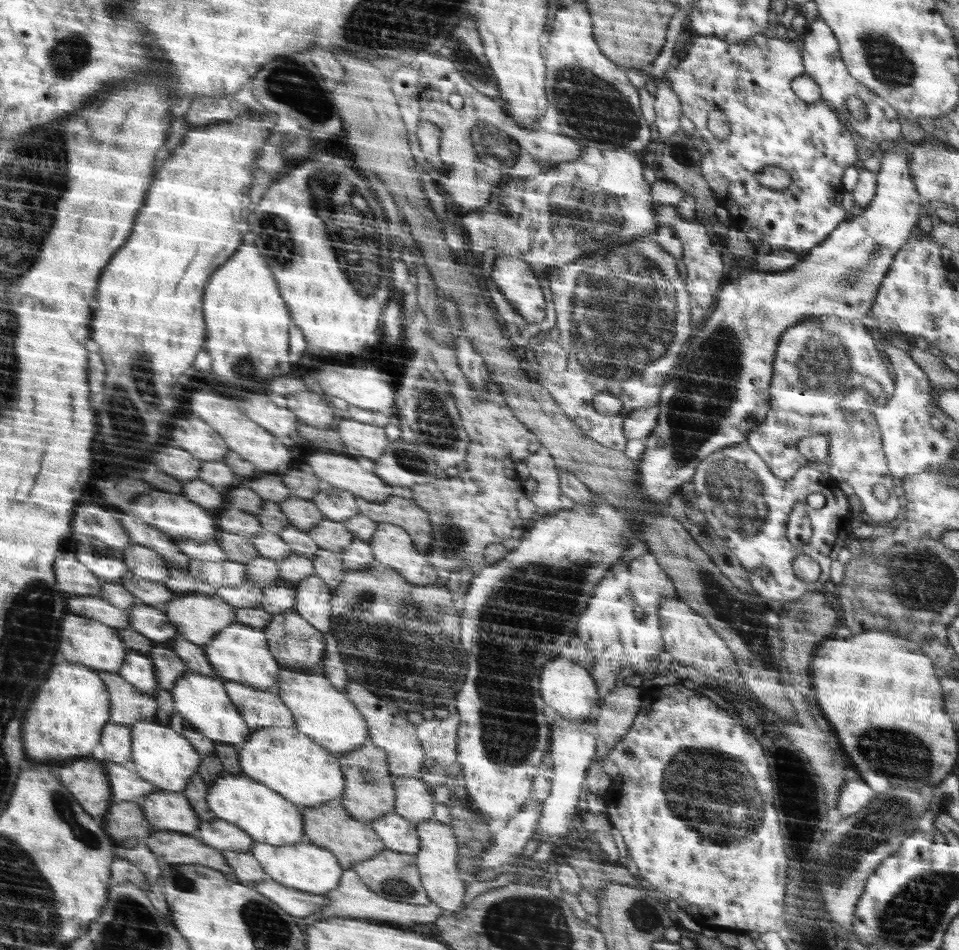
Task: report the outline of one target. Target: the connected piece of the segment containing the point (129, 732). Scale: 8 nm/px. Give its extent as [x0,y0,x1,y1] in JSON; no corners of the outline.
[101,722,135,764]

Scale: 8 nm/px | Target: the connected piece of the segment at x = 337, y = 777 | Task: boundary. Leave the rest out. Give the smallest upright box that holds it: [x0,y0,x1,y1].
[240,727,346,808]

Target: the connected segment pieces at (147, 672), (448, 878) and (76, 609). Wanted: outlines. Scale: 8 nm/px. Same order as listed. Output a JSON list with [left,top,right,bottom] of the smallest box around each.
[[119,650,161,694],[415,820,466,912],[69,595,131,629]]

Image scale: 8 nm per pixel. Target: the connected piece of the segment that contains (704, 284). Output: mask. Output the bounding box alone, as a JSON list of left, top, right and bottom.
[658,204,724,309]

